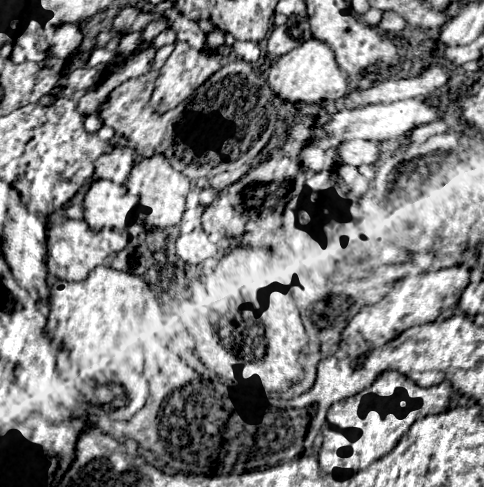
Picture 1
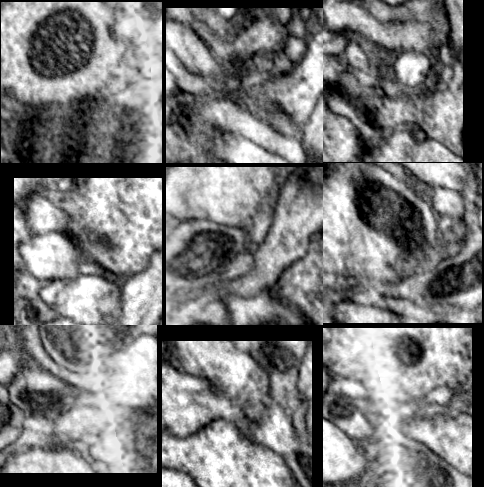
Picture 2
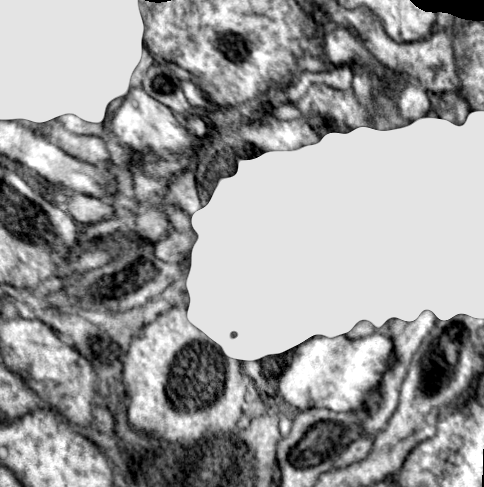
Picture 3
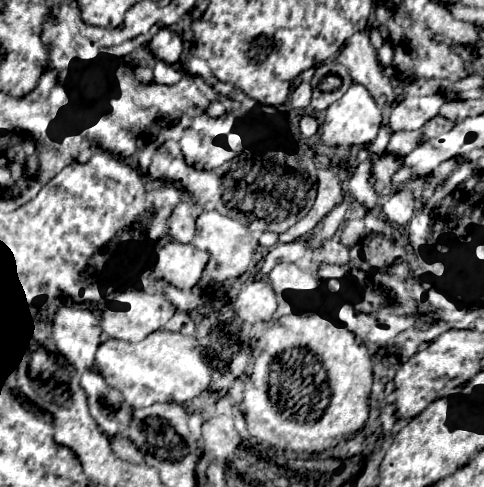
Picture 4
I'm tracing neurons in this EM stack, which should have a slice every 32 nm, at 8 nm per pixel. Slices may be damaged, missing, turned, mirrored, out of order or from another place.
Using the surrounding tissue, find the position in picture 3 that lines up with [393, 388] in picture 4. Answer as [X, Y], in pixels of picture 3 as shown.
[100, 391]

